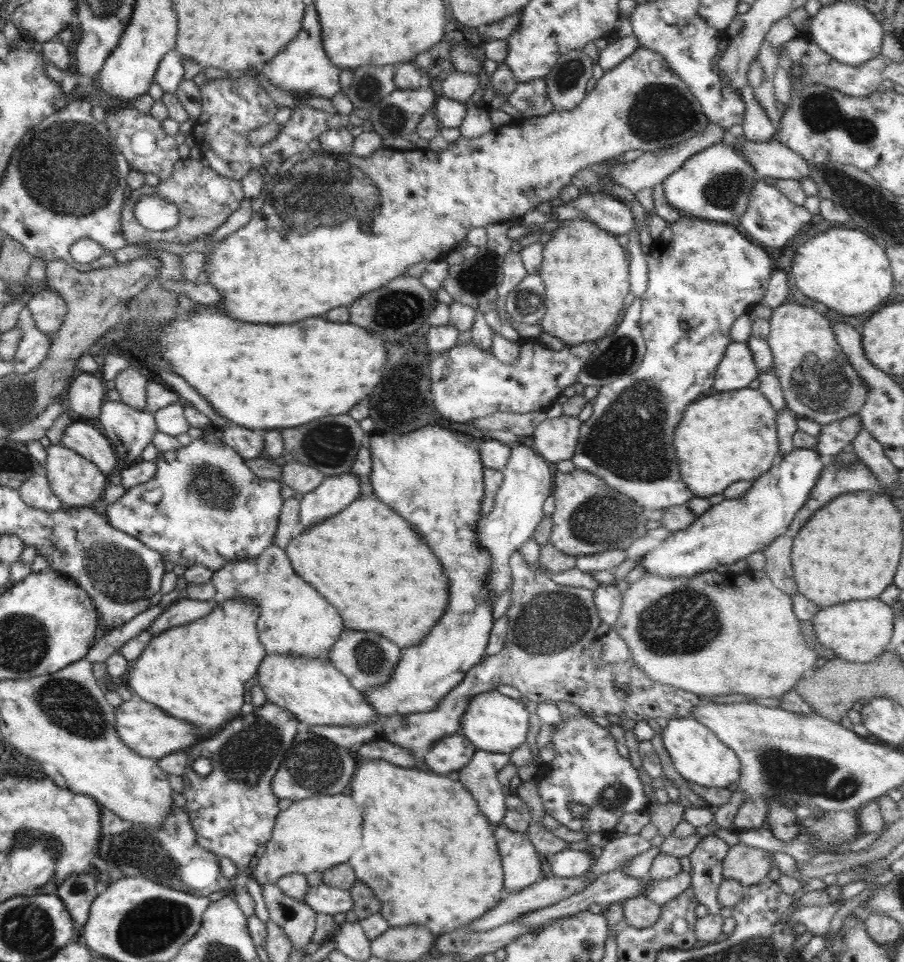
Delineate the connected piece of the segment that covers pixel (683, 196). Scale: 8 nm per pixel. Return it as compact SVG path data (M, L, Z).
M722 142L708 146L706 150L690 156L678 170L674 171L674 174L670 174L662 183L666 201L684 215L738 227L740 217L749 204L749 193L752 192L754 182L757 182L758 178L754 165L746 159L746 155L736 145Z

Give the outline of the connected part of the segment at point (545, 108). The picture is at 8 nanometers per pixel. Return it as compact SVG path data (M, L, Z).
M543 77L518 83L507 99L524 117L544 116L553 109Z

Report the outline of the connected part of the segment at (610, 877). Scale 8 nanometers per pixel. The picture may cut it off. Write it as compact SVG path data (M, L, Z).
M622 869L612 870L607 874L599 875L589 886L574 896L560 900L557 904L534 910L514 922L521 922L527 926L539 926L560 916L573 916L587 911L591 904L609 906L613 903L624 902L643 894L644 878L636 879L623 873Z

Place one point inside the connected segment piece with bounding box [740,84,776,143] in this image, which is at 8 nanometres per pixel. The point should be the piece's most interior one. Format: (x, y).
(757, 127)

